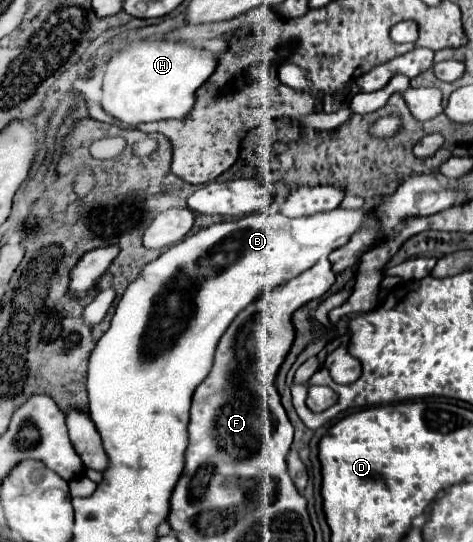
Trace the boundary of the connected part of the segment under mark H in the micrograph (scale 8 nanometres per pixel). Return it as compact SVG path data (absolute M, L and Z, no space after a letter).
M166 36L142 40L106 62L104 96L100 104L110 116L128 126L164 118L184 118L192 110L194 92L210 78L216 64L218 56L206 54L194 42L168 40Z

